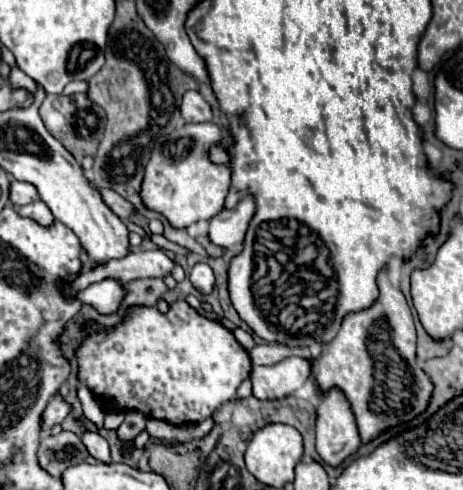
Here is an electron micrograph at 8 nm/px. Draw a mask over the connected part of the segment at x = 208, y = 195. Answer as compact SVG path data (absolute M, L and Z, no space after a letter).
M187 123L185 127L157 139L141 187L143 203L149 209L163 213L177 229L189 227L201 219L215 217L223 209L231 187L231 167L213 163L209 159L209 149L217 143L225 151L231 149L223 129L215 123Z

